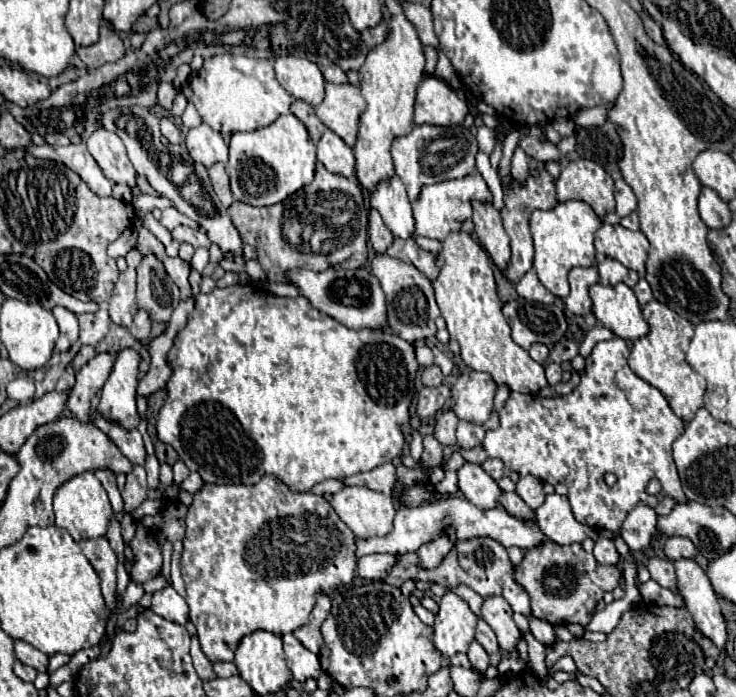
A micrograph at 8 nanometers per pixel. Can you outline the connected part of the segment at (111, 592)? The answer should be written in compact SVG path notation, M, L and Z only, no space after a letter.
M105 537L99 539L81 539L79 541L81 551L89 559L89 563L95 567L97 575L101 577L101 589L107 597L107 615L113 611L113 599L115 599L115 569L117 569L117 555L111 549L109 541Z

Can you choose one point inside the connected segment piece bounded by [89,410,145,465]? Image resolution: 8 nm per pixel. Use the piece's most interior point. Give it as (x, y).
(129, 441)

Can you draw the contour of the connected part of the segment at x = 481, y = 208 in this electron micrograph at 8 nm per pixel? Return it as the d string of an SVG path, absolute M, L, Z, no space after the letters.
M473 201L473 209L475 209L473 223L475 223L475 233L479 237L479 243L489 253L493 263L499 269L505 269L511 249L499 211L493 207L493 203L483 203L483 201Z

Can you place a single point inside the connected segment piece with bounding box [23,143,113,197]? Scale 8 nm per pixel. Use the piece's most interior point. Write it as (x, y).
(76, 157)

